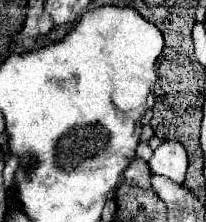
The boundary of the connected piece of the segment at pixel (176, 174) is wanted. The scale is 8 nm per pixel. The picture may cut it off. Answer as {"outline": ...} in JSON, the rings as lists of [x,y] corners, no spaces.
{"outline":[[[163,141],[149,163],[151,173],[169,177],[175,183],[185,181],[185,171],[187,171],[187,153],[179,141]]]}

